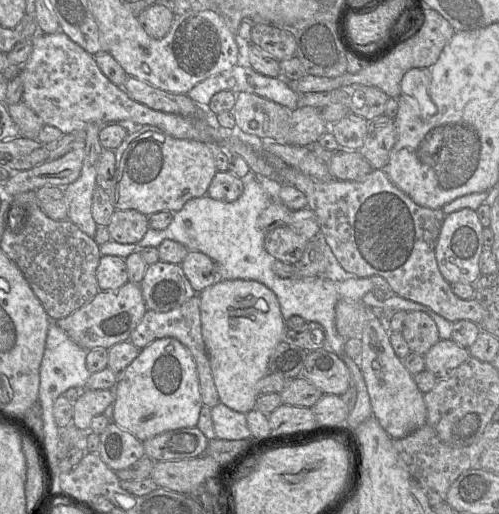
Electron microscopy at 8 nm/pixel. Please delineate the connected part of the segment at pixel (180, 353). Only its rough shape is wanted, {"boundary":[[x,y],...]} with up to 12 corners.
{"boundary":[[156,339],[116,385],[112,422],[141,442],[197,427],[196,363]]}

